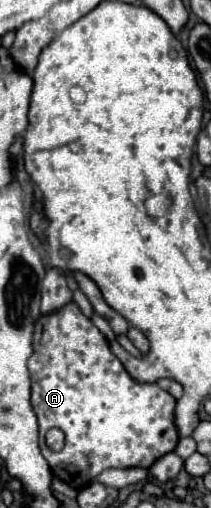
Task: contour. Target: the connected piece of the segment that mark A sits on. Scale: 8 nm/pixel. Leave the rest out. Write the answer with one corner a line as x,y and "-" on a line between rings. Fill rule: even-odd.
69,302
53,314
43,314
35,324
33,354
29,358
31,372
31,406
39,422
41,454
49,462
53,474
67,482
71,488
87,486
93,476
99,476
105,468
151,468
151,462
177,446
179,434
173,422
175,398
157,384
135,382
119,358
111,352
105,336
93,326
93,322
79,310
75,302
-
49,428
61,428
65,432
65,448
51,452
45,444

